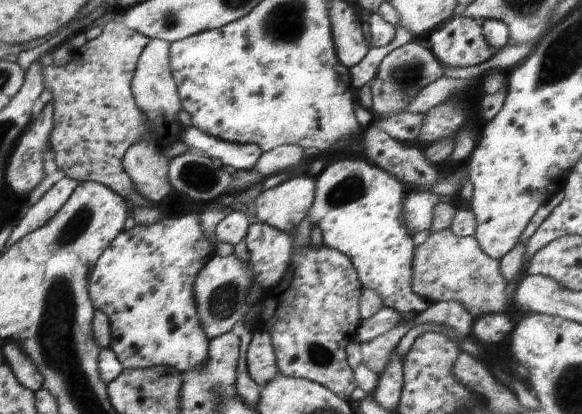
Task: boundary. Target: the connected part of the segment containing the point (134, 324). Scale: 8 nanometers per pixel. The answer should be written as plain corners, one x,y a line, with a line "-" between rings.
196,212
179,218
163,217
159,222
155,222
155,224
151,224
150,226
135,225
131,230
119,232
119,236
117,236
115,240
112,240
111,244
107,245
103,254
97,259
93,267
93,272
91,272
89,276
89,296
91,297
93,308
100,310
103,314
108,316
111,331
109,348
113,351
113,354
117,356
123,368
136,369
163,365
164,367
175,368
175,370
179,372
191,371
195,370
195,368
205,368
207,356
209,356
210,340
207,338
205,332
203,332
203,326
201,326
199,316
197,316
193,284
195,284
195,278
197,278
201,269
205,267
209,259
215,255
214,248
213,242
205,236
205,232
203,232
203,228
201,228
200,213

